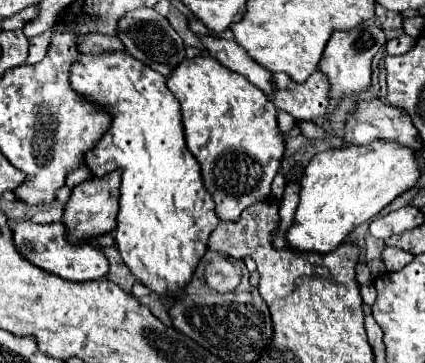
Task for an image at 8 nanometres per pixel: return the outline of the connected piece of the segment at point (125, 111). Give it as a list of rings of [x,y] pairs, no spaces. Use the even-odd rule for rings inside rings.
[[[125,52],[79,54],[69,72],[71,88],[83,100],[103,108],[111,118],[111,124],[97,146],[85,154],[85,166],[95,178],[107,176],[115,168],[121,170],[120,208],[115,242],[123,262],[129,266],[133,276],[159,296],[171,296],[183,290],[207,250],[209,234],[219,224],[213,198],[207,194],[201,180],[201,166],[185,144],[181,106],[169,92],[165,80],[167,78],[163,78],[159,72],[151,70]]]

